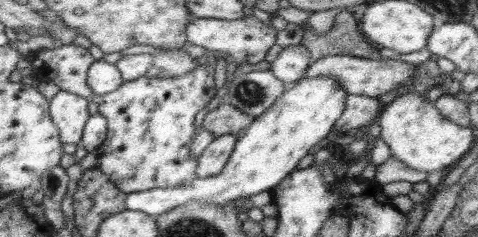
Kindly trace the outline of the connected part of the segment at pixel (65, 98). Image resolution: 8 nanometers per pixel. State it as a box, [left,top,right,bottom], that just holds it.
[49,90,89,145]

